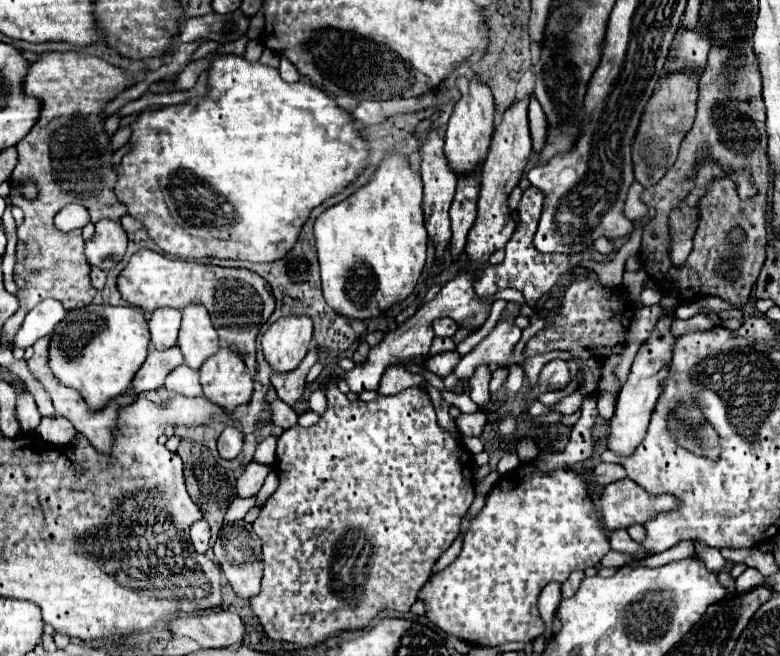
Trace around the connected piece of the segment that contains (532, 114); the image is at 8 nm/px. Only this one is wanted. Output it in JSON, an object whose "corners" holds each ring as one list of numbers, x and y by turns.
{"corners":[[533,97,529,103,529,131,531,131,533,149,541,151,541,143,545,141,545,115,541,111,541,105]]}

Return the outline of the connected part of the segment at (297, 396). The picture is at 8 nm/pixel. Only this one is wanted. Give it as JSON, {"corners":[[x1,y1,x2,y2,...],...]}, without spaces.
{"corners":[[315,345,313,349,309,349,309,353,305,355,305,359,299,363,297,369,287,373,277,373,277,371,271,373,271,385,275,387,279,399,295,407,297,413,303,413,307,409,303,405,303,387,305,387,305,377,311,365,317,361,317,355,319,355,319,347]]}

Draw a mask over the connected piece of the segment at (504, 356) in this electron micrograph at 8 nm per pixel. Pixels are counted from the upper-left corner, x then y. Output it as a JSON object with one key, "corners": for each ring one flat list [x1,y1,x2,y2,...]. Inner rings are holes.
{"corners":[[507,303,509,319,495,325,495,329,467,355,461,357,453,375,461,381,469,381,475,369,483,363,505,363,507,367,513,365,513,349,521,339,521,329,513,325,513,317,519,315,519,305]]}

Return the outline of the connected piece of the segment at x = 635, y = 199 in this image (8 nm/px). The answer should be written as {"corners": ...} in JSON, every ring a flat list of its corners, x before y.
{"corners":[[637,181,629,187,629,195,627,195,627,201,625,201,625,217,629,221,637,221,637,219,645,219,647,217,649,207,641,201,643,189,645,187,641,183,637,183]]}

